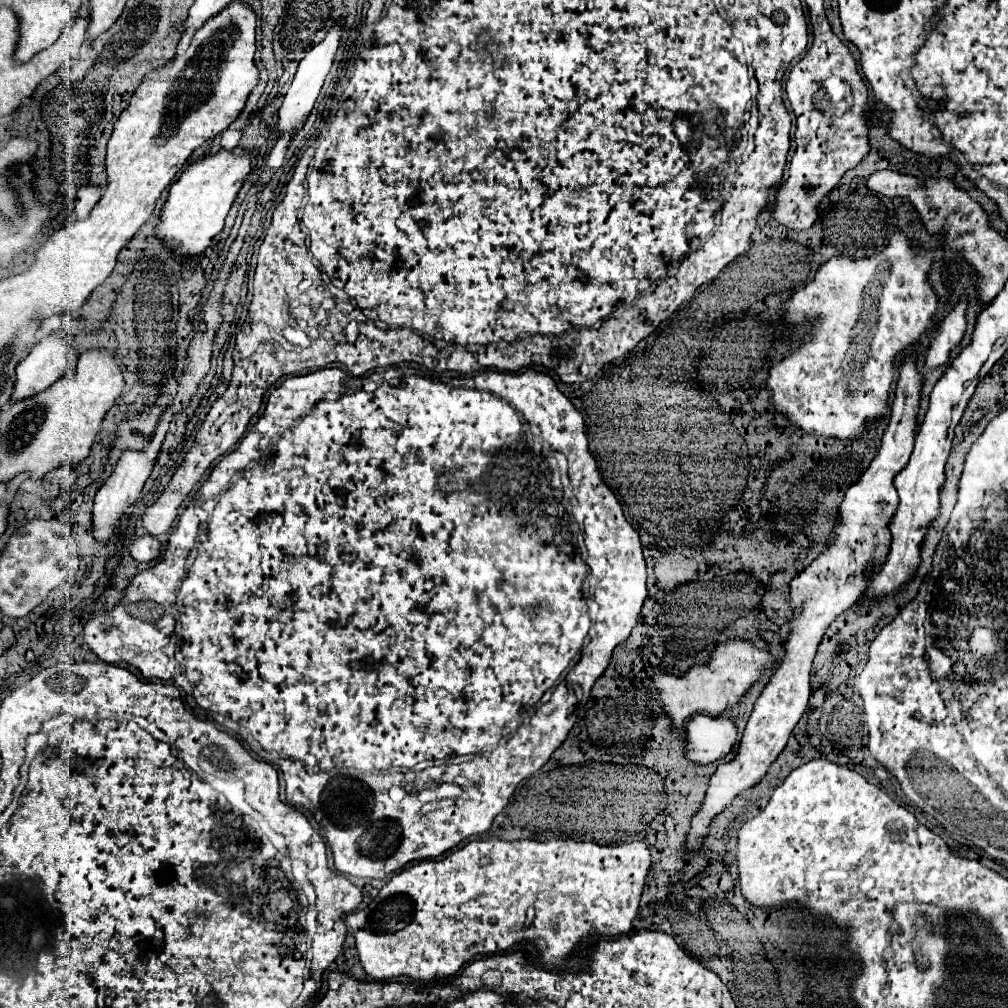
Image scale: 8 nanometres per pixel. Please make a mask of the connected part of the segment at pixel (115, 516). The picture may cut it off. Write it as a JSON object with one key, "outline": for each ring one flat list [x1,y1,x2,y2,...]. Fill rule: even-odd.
{"outline":[[124,450,124,454,120,456,110,478,96,492,96,500,94,500,94,528,96,528,94,534,96,534,96,540,108,540,112,536,112,532,116,530,116,524,120,520,120,512,124,512,128,506,134,504,134,500,138,498,146,478,150,476,152,468,154,468,154,460,150,460,144,450]]}

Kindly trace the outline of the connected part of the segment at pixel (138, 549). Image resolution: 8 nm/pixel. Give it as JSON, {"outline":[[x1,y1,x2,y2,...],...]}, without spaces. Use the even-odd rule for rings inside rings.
{"outline":[[144,534,132,540,132,544,128,546,128,552,136,562,152,562,160,556,160,542,154,536]]}

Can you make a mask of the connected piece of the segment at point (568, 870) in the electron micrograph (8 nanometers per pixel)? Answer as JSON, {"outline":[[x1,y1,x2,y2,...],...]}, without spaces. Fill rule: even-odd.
{"outline":[[498,838,472,840,464,848,448,852,442,860,418,862,414,866,404,868,400,874,396,874,380,890,380,894,368,904,368,908,350,912,346,916,346,926,354,930,352,934,356,938,358,956,360,956,360,962,362,962,366,974,376,978,376,980,394,980,394,978,406,976,406,978,426,980,428,982,428,980,434,980,434,978,448,978,448,976,454,976,474,956,506,952,508,948,512,948,514,944,518,944,522,940,534,940,538,950,540,950,540,956,542,956,542,960,546,964,562,966,566,962,566,956,576,948,576,944,580,942,582,936,588,936,592,932,596,932,596,936,620,936,624,932,630,932,632,920,634,920,634,916,638,912,638,904,640,904,640,896,642,896,642,888,644,888,648,868,650,868,650,850,648,850,648,846,644,842,630,842,630,844,618,844,618,846,600,846,600,844,594,844,594,842,576,842,576,840,570,840,570,838,568,840,548,840,548,842,536,842,536,840,504,842,504,840,498,840],[530,908,534,908,534,918,528,918],[386,922,410,922,410,924,404,926,402,930,396,930,396,932,382,932,382,924,386,924]]}

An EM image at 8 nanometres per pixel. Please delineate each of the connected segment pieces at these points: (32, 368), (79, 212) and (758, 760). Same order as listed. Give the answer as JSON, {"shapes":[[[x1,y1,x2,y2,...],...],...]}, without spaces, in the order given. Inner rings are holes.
{"shapes":[[[56,334,42,338,16,368,12,402,26,400,46,390,66,372,68,364,74,366,76,360,76,352]],[[83,186,77,193,75,203,75,215,78,219,84,219,91,212,101,197,101,189,98,186]],[[906,356,900,366,900,376,896,382,894,402,890,410,890,422,882,436,882,446,870,468,862,478,848,488,846,498,840,506,840,522,834,528,834,544,830,544,802,574,790,582,790,634,784,642,784,656,780,658,776,670,772,672,766,688,758,696,754,710,748,718,746,730,738,744,738,754,732,762,718,766,716,774,710,780,706,800,702,810,692,818,692,830,688,834,688,848,698,850,704,842,704,836,710,828,710,822,720,814,742,790,754,786,782,752,788,742,790,732,806,710,810,698,810,668,816,654,816,648,822,640,826,628,834,622,838,614,846,608,852,608,862,592,868,588,868,572,880,570,888,552,890,552,890,522,898,508,898,492,894,488,894,476,906,468,914,438,918,432,918,410,920,410,920,392,924,378,916,368,916,358]]]}

